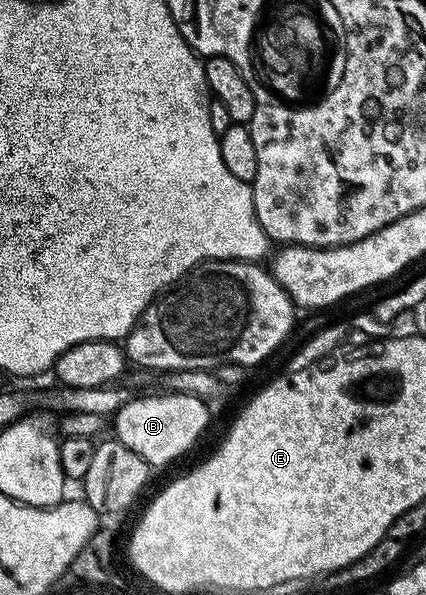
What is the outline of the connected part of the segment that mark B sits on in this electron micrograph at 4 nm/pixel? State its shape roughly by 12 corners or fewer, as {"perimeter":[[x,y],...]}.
{"perimeter":[[137,395],[115,439],[149,466],[188,452],[208,428],[205,401]]}

